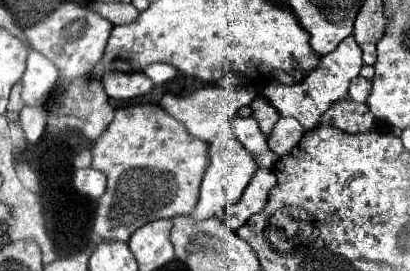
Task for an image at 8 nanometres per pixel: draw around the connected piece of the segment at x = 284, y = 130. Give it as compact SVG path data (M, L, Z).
M282 117L276 123L276 127L274 127L274 131L272 131L270 139L268 139L268 147L270 147L272 153L282 157L282 155L292 151L292 147L302 139L302 135L304 135L304 129L298 123L298 119Z

